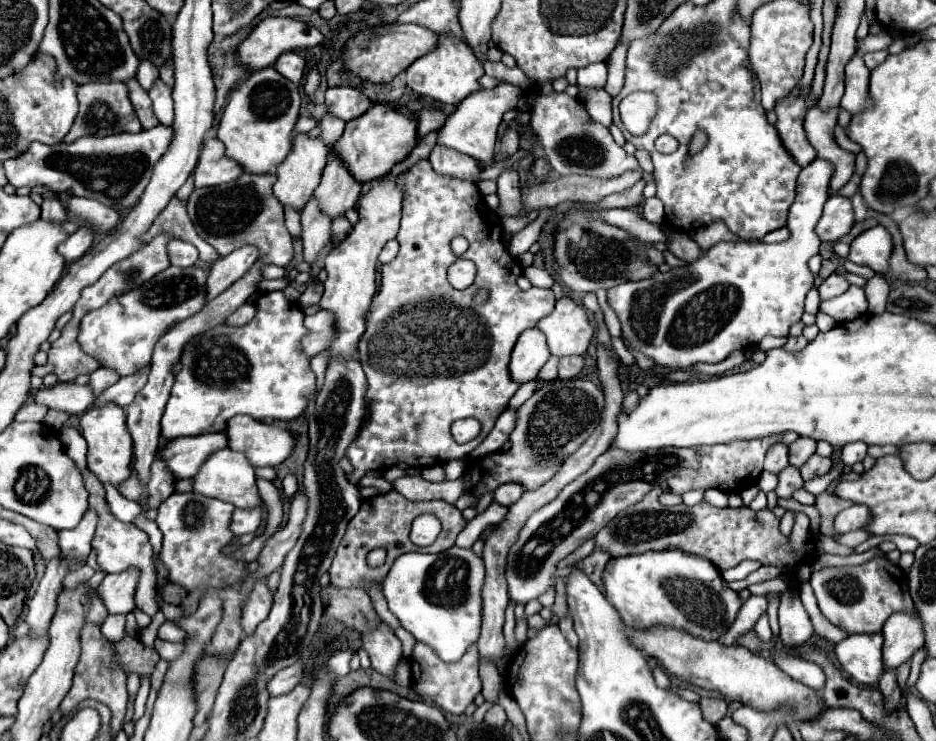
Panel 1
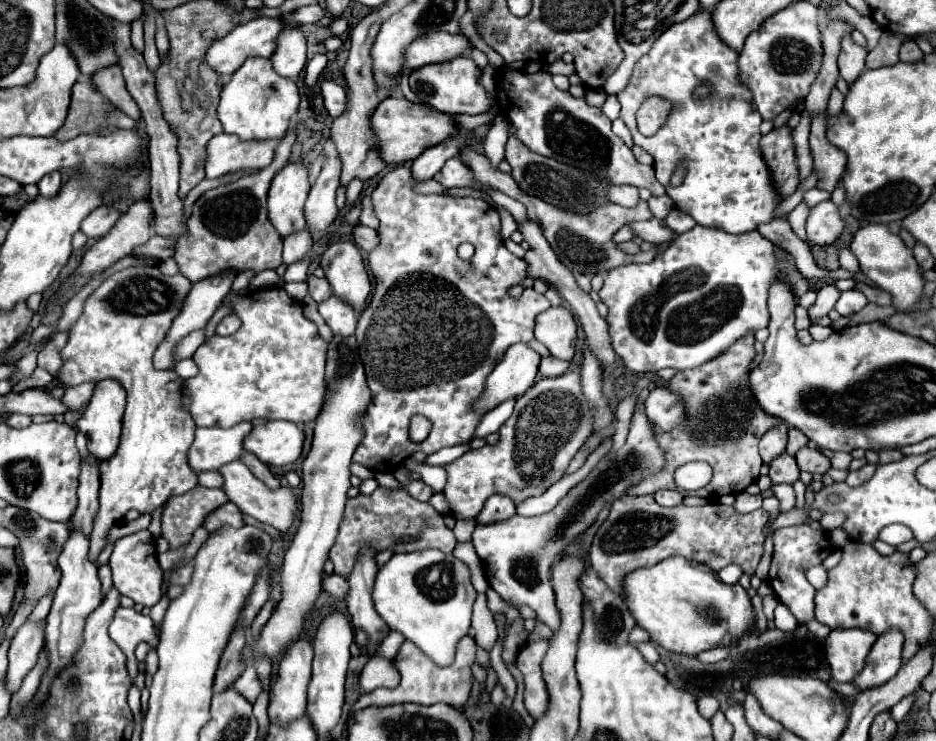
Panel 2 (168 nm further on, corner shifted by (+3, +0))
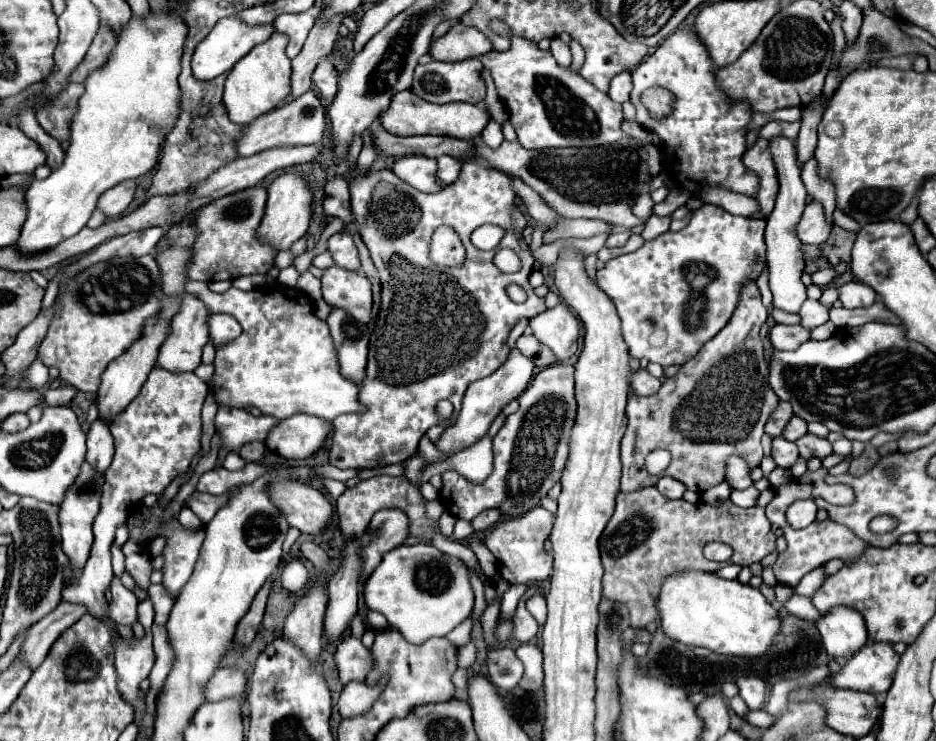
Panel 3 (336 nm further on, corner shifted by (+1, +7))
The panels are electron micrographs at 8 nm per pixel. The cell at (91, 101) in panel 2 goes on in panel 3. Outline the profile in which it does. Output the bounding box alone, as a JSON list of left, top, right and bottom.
[36,82,84,142]

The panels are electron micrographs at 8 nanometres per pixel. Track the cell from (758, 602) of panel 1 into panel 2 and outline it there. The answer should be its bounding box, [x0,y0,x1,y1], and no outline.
[696,649,730,663]

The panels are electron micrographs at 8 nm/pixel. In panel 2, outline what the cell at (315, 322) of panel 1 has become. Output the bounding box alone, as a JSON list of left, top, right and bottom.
[318,295,358,335]

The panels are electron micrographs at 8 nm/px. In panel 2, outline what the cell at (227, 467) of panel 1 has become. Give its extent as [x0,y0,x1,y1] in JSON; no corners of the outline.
[220,459,298,533]

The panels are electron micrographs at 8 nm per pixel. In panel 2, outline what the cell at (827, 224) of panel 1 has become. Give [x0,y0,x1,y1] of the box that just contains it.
[806,201,844,245]

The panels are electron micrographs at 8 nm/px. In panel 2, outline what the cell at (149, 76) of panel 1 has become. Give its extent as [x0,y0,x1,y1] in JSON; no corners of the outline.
[132,19,144,49]

